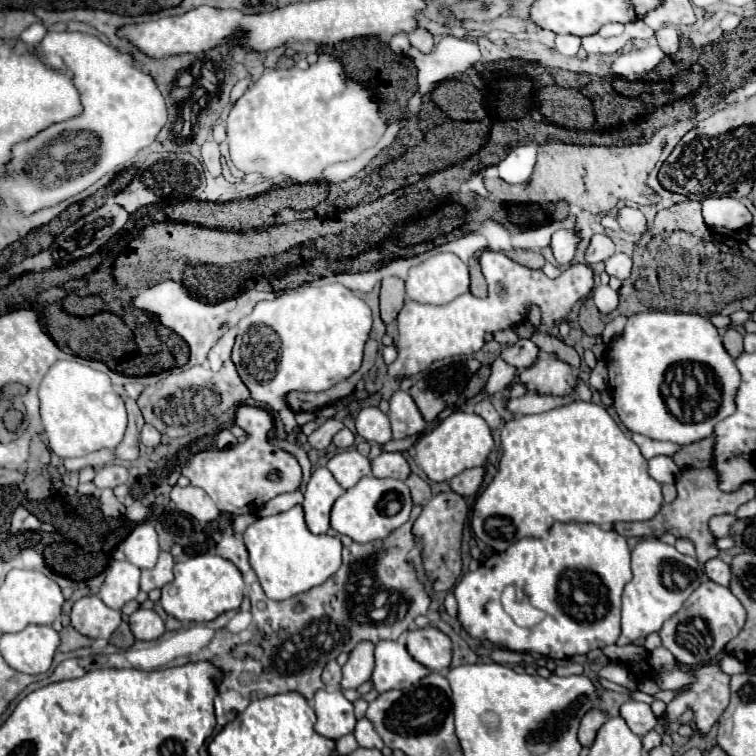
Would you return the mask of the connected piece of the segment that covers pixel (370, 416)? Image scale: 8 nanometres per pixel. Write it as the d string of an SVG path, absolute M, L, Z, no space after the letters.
M377 407L361 409L361 413L355 419L355 427L357 427L357 433L365 441L375 441L379 445L391 441L389 417L385 413L381 413Z

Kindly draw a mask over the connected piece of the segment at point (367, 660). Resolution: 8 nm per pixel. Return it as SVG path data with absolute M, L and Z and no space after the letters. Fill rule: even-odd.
M361 641L349 653L349 661L343 665L343 679L341 679L343 689L357 689L365 681L369 681L375 665L373 649L375 645L371 641Z

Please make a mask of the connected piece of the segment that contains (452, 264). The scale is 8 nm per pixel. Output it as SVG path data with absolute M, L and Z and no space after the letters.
M437 253L411 267L405 291L417 303L445 305L469 291L467 265L453 253Z

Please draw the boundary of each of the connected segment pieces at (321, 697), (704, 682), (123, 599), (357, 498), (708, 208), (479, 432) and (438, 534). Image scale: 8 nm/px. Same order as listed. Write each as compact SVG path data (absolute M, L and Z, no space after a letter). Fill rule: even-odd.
M319 689L315 693L313 703L317 721L315 731L327 739L339 739L355 729L355 715L353 715L353 703L343 697L339 689L325 691Z
M703 665L695 669L697 681L667 704L665 715L677 721L687 707L695 711L699 733L707 733L729 705L729 675L721 673L717 665Z
M121 550L112 555L110 564L106 567L105 580L101 585L99 597L107 607L121 611L121 607L135 599L139 593L139 569L129 563Z
M373 475L363 477L357 485L347 489L331 509L331 527L337 533L351 537L355 543L369 543L375 539L385 539L395 529L399 529L411 513L409 487L397 479L377 479Z
M711 197L705 199L701 205L703 205L703 219L711 229L725 227L729 231L739 231L749 227L753 221L749 209L733 197Z
M453 413L441 421L429 435L417 445L417 465L429 477L429 481L449 481L465 469L483 467L493 449L493 435L489 425L477 413Z
M447 491L435 495L413 523L413 537L421 545L421 559L425 575L429 577L435 591L449 591L461 575L461 539L463 523L467 519L467 503L461 495Z

